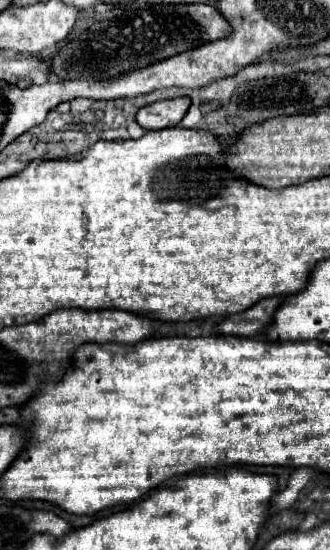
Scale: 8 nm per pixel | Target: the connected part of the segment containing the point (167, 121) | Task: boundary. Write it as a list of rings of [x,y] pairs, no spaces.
[[[178,97],[178,99],[166,99],[166,101],[156,101],[152,105],[146,105],[138,111],[136,121],[144,129],[166,129],[182,121],[190,107],[190,97]]]

